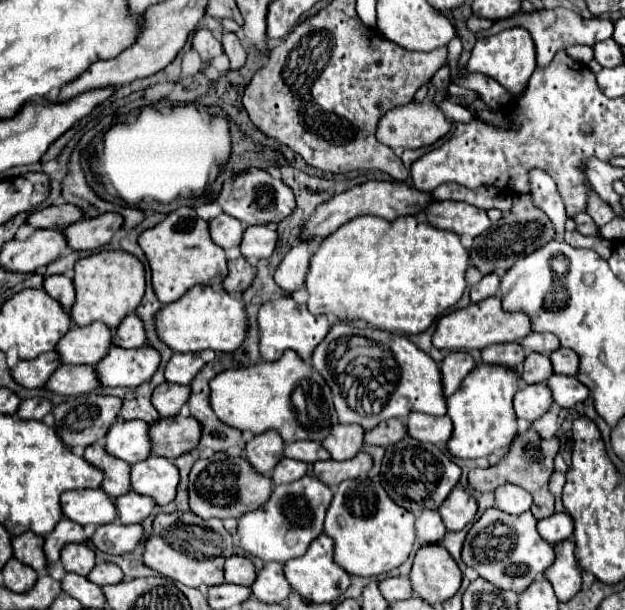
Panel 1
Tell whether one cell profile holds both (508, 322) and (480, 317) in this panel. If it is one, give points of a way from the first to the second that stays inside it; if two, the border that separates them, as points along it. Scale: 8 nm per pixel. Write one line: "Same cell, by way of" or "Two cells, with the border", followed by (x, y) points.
Same cell, by way of (493, 323)

